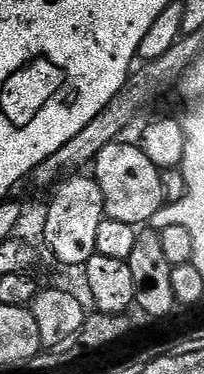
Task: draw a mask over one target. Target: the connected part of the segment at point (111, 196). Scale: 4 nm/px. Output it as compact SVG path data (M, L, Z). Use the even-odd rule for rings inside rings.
M121 139L102 147L94 162L94 176L104 196L105 214L122 223L140 227L151 222L152 216L166 204L160 178L162 171L154 163L150 163L150 159L146 159L139 144L127 145L126 142L127 140Z

